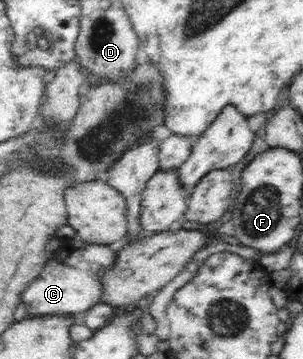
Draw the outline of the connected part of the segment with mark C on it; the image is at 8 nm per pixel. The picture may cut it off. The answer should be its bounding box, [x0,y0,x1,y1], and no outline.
[20,243,116,317]

